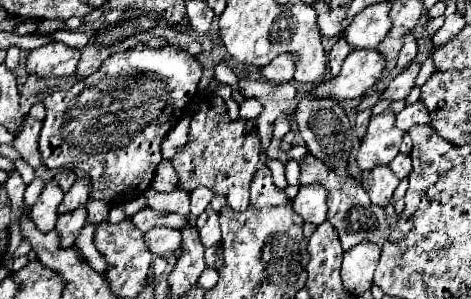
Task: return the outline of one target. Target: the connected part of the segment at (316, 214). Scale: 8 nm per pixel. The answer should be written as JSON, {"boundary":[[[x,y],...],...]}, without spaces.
{"boundary":[[[320,183],[302,185],[296,199],[294,199],[294,211],[306,221],[306,223],[324,223],[326,221],[326,189]]]}

